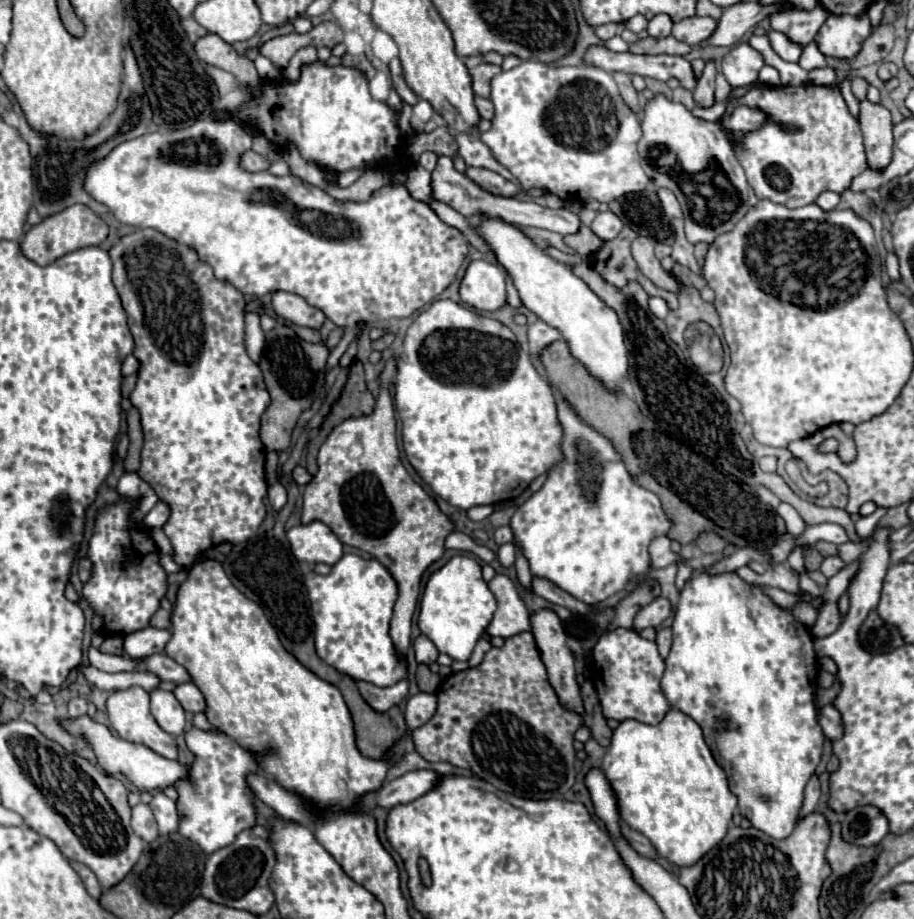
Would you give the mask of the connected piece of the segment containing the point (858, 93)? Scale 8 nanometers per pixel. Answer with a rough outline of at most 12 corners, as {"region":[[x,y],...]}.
{"region":[[861,77],[851,81],[851,91],[857,101],[865,99],[867,81]]}

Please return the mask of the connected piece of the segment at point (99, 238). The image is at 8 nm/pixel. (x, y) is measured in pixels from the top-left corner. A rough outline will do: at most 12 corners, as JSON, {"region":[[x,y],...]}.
{"region":[[87,205],[47,217],[21,239],[21,251],[49,265],[101,245],[107,223]]}

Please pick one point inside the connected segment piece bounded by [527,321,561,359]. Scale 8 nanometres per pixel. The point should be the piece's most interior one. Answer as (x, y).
(540, 334)

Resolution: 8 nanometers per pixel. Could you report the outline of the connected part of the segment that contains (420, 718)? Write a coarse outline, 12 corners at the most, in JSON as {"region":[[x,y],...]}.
{"region":[[433,693],[409,697],[405,707],[407,727],[425,725],[437,711]]}

